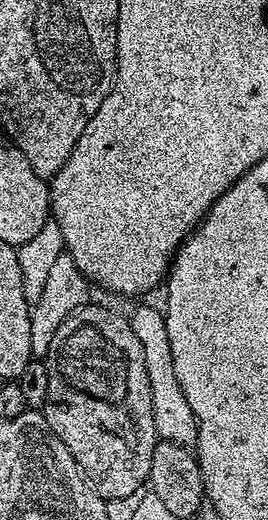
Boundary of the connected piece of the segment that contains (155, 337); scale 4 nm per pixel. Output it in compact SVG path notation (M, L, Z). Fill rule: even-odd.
M140 306L130 314L132 331L138 336L138 344L142 344L142 356L146 360L146 376L150 376L150 400L154 404L154 428L157 435L165 442L173 442L179 446L191 447L196 440L196 417L190 412L190 403L186 400L186 392L182 392L182 384L178 384L178 375L174 372L174 356L170 356L170 336L166 333L166 320L159 309L152 306Z

